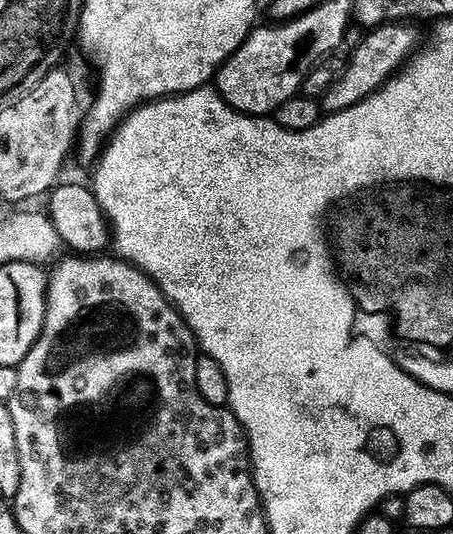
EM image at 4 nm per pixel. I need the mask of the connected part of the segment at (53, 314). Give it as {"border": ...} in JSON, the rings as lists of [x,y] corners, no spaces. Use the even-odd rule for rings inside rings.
{"border":[[[117,256],[69,257],[55,261],[54,271],[49,271],[44,329],[32,351],[17,367],[19,374],[44,374],[52,342],[57,342],[66,326],[72,327],[81,320],[90,321],[105,338],[120,338],[120,334],[160,338],[160,322],[176,322],[175,306],[164,296],[162,289],[131,262],[123,262]]]}

